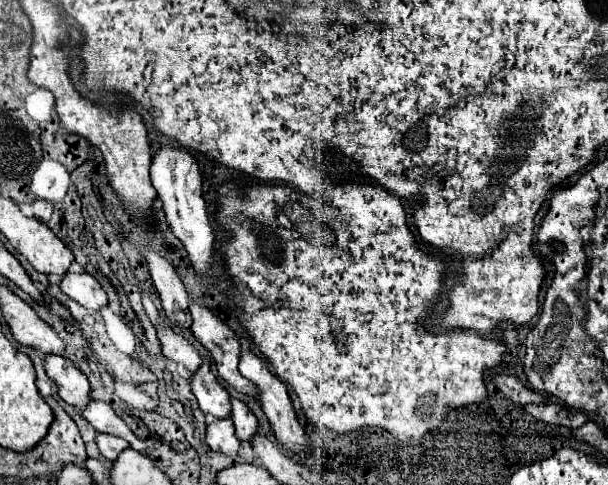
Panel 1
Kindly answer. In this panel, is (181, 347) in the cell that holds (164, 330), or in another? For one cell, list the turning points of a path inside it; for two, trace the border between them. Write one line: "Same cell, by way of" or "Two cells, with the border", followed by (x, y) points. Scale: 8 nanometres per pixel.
Same cell, by way of (172, 339)

